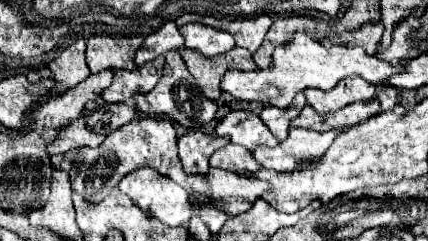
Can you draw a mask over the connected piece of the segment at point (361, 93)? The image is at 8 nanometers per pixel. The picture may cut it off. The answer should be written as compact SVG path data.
M348 77L348 79L342 79L330 91L308 89L306 97L308 97L308 105L314 107L318 113L330 113L356 101L372 101L376 97L374 93L376 93L376 85L360 77Z

